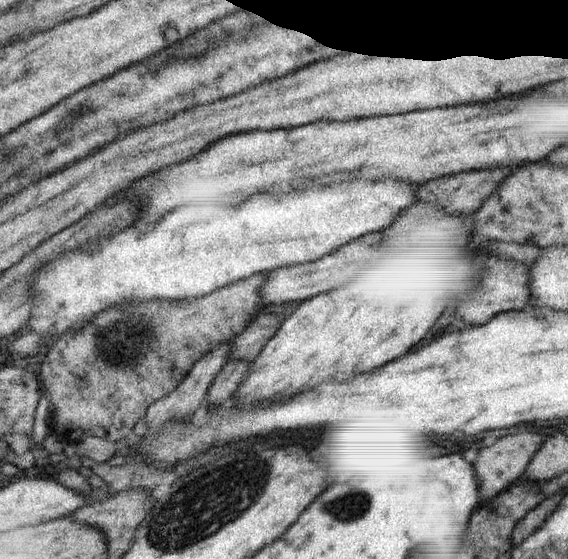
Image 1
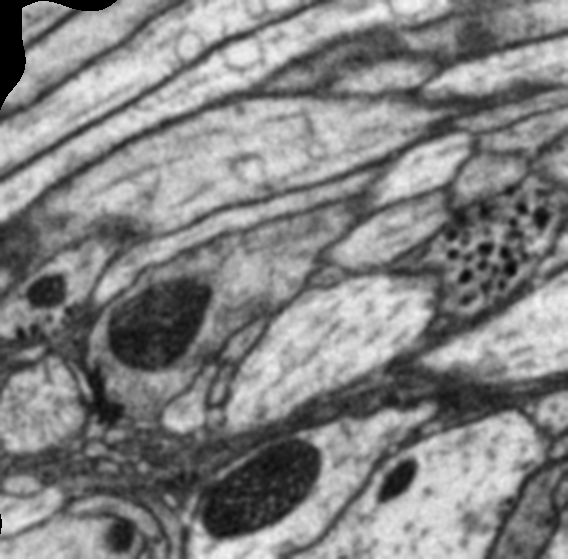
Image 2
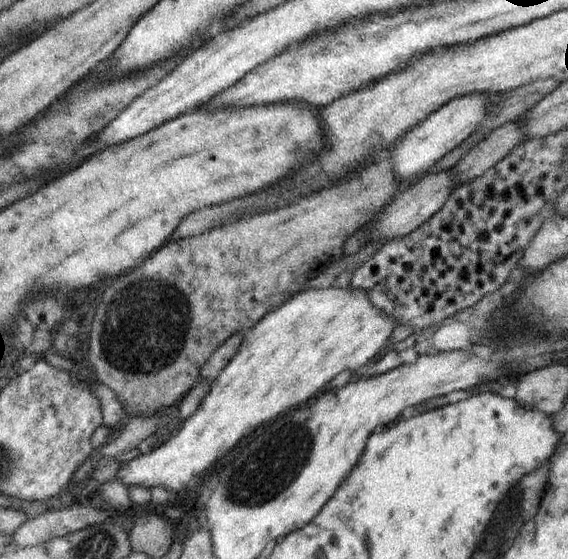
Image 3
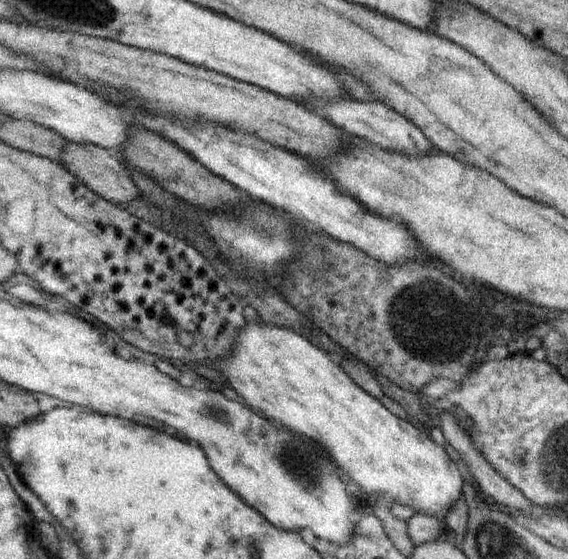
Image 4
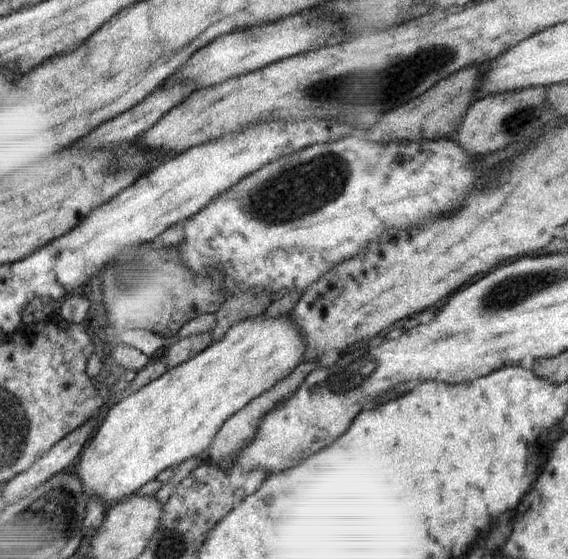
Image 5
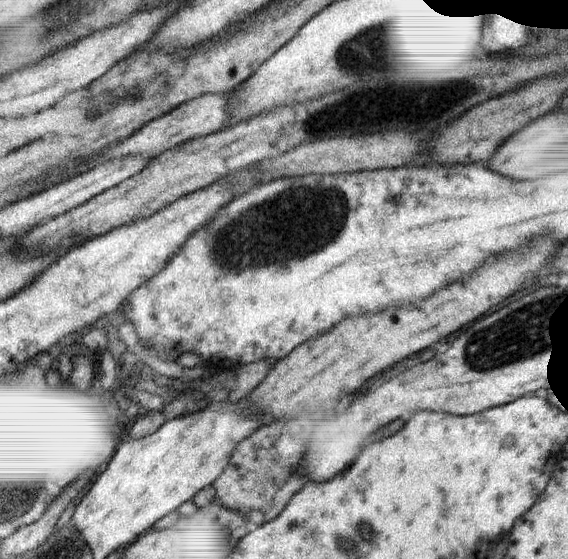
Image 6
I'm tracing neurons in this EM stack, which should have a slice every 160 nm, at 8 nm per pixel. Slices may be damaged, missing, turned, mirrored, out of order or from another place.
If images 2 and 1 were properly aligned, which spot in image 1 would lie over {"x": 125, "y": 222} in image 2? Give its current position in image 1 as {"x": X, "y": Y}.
{"x": 98, "y": 239}

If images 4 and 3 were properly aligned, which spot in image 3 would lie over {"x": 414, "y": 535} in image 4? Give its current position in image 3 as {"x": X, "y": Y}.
{"x": 177, "y": 536}

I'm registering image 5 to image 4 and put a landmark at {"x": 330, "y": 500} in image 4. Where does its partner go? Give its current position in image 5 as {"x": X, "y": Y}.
{"x": 222, "y": 453}

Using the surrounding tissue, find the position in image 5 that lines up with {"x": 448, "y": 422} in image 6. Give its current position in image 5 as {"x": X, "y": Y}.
{"x": 449, "y": 395}

